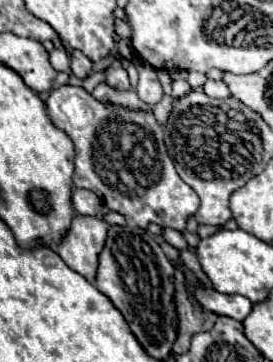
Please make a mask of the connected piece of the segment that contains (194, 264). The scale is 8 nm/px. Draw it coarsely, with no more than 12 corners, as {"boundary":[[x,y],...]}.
{"boundary":[[186,249],[180,259],[205,287],[212,288],[196,253]]}

